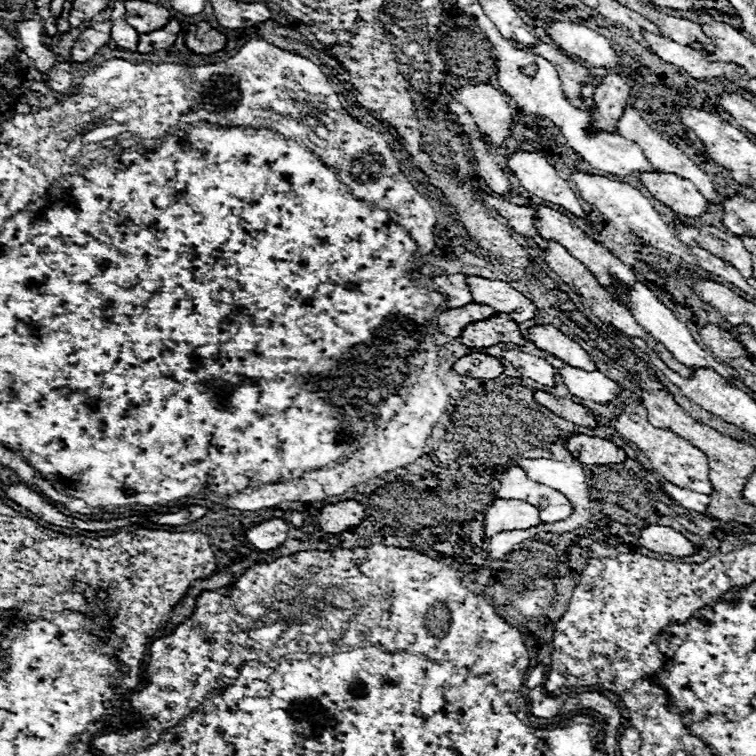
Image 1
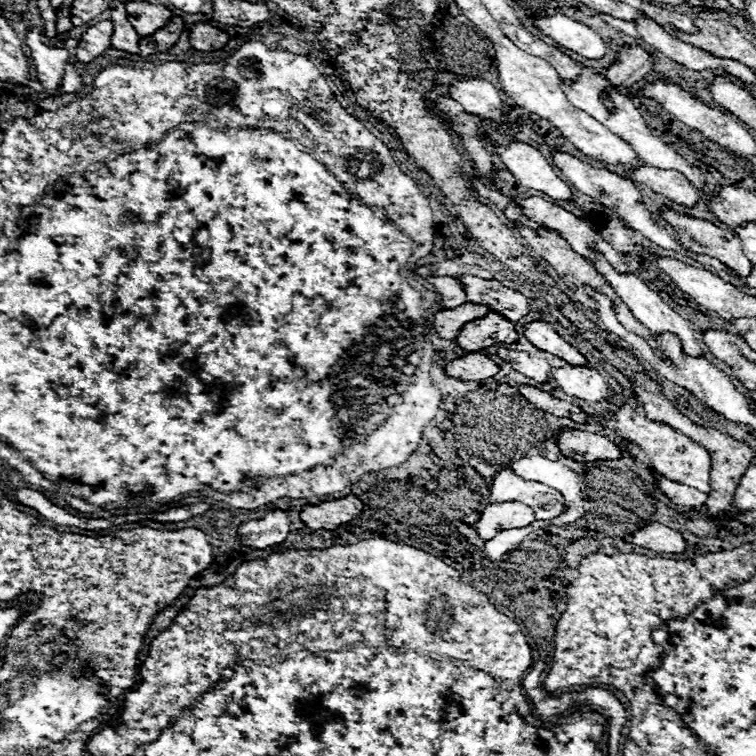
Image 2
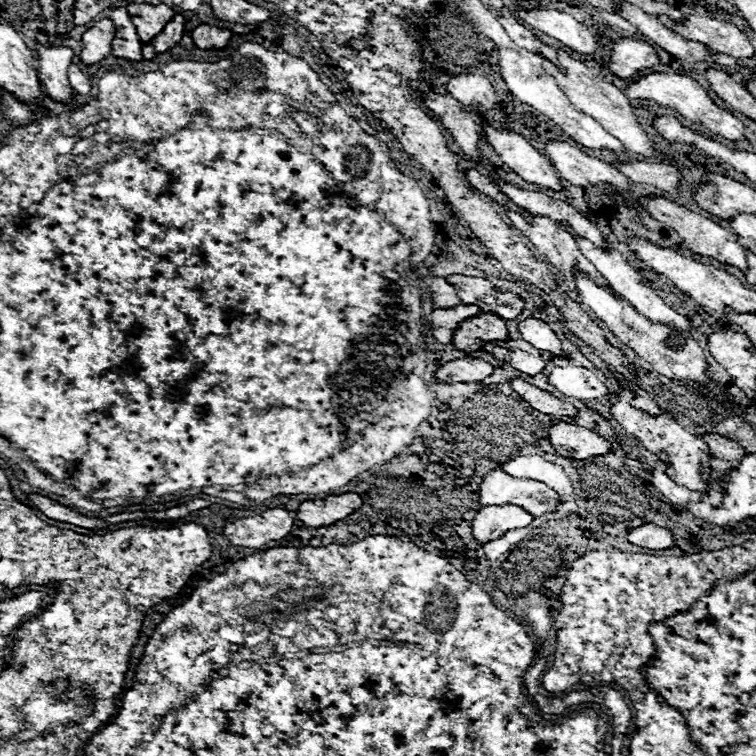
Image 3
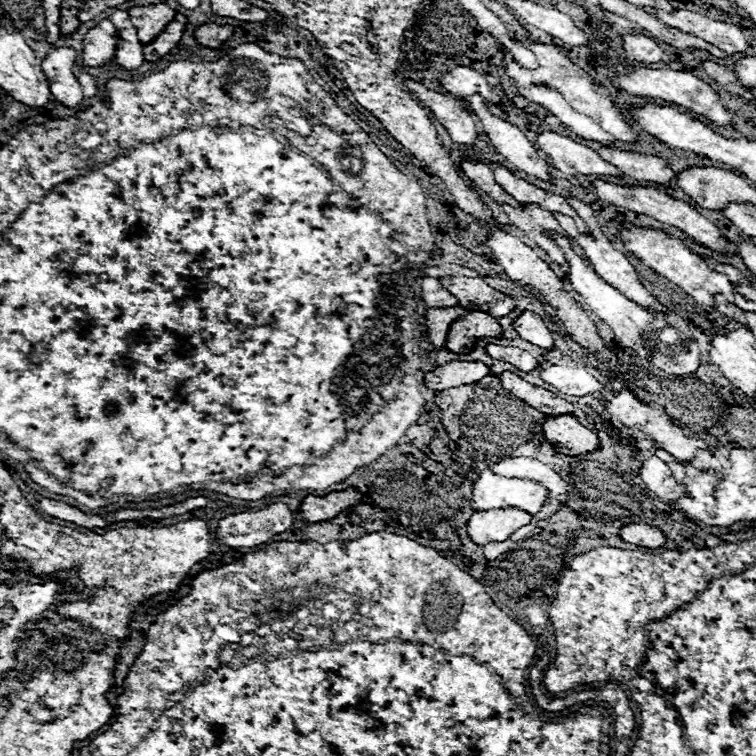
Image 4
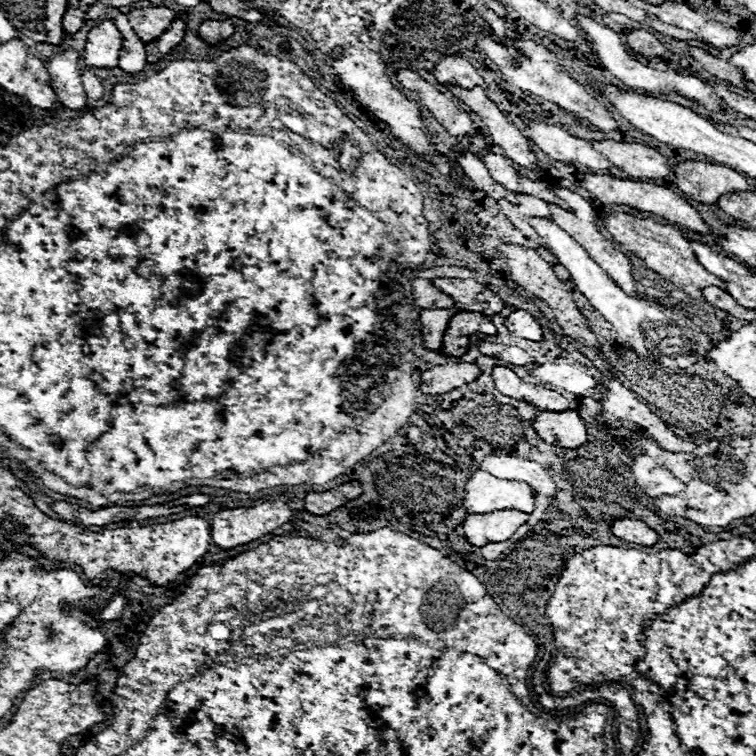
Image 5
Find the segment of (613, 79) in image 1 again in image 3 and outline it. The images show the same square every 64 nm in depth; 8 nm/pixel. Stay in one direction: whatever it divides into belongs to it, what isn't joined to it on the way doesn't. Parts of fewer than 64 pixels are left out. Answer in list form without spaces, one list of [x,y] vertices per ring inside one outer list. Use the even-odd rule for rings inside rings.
[[[622,38],[612,50],[610,70],[622,80],[632,80],[642,68],[650,68],[658,62],[660,56],[654,46],[642,40]]]

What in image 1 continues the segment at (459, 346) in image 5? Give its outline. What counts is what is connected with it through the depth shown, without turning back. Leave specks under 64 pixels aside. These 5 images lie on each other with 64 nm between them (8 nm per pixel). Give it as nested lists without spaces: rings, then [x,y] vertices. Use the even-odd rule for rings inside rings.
[[[498,314],[490,316],[490,320],[478,320],[476,324],[468,324],[460,334],[460,342],[464,342],[464,346],[468,348],[488,348],[500,342],[512,342],[522,346],[524,338],[514,320]]]

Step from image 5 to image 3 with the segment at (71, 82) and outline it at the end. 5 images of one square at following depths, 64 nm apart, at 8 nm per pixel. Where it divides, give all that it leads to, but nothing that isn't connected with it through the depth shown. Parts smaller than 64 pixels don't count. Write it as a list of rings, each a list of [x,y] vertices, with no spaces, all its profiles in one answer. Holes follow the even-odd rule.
[[[66,46],[38,48],[38,78],[44,84],[46,94],[56,102],[70,102],[76,94],[68,82],[72,58],[74,50]]]

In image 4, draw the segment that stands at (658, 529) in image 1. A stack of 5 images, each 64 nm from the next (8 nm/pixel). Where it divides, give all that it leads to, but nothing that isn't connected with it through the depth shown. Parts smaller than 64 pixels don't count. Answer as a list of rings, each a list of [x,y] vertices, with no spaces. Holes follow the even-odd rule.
[[[636,522],[624,524],[620,528],[620,536],[624,542],[636,544],[636,546],[646,546],[646,548],[660,548],[666,542],[664,534],[658,528],[642,524],[642,522],[640,524],[636,524]]]

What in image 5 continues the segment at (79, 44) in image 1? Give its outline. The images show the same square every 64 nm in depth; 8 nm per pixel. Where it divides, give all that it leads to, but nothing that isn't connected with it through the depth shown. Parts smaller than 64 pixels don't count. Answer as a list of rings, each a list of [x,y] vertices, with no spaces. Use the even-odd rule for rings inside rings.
[[[110,20],[100,22],[96,28],[88,32],[86,50],[84,50],[86,64],[96,68],[116,68],[122,42],[124,38],[120,36],[114,22]]]

